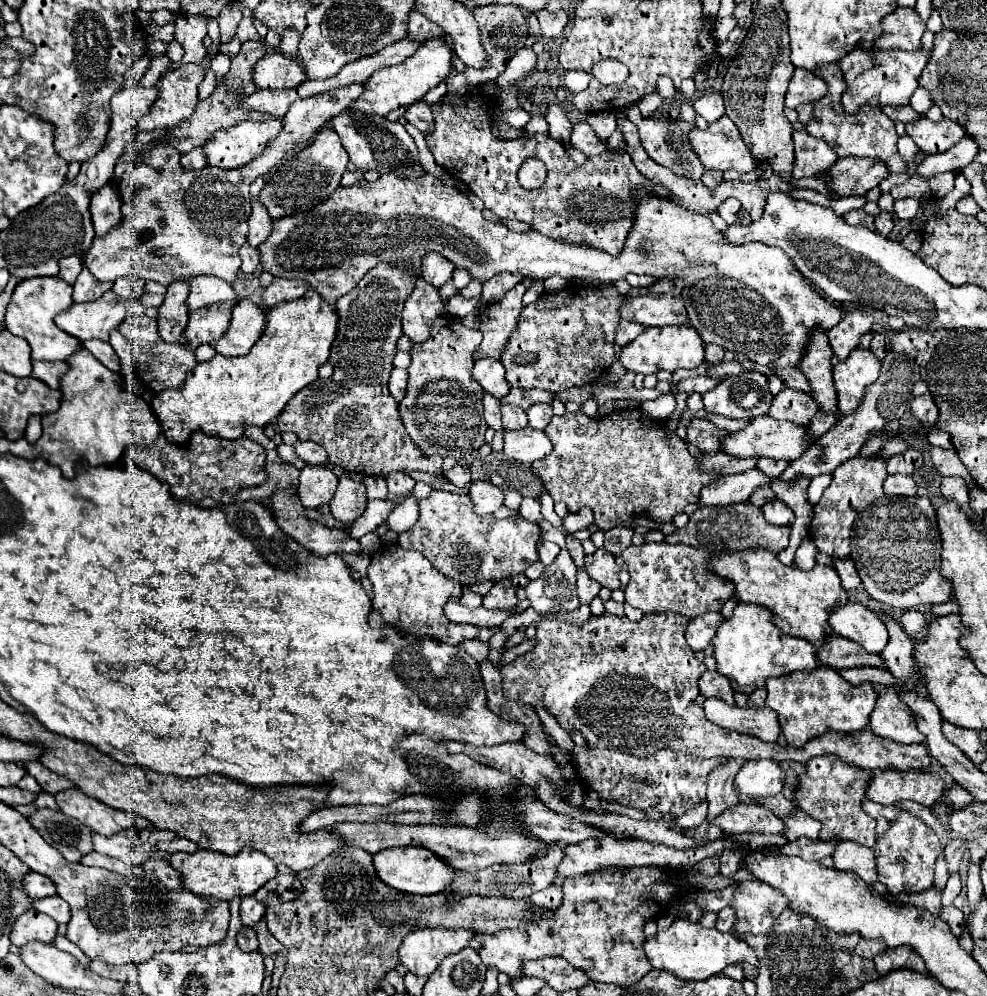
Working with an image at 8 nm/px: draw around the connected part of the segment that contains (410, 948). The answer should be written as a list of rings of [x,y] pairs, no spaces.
[[[416,929],[404,937],[400,961],[414,975],[428,977],[446,955],[464,949],[472,937],[474,931],[470,929]]]

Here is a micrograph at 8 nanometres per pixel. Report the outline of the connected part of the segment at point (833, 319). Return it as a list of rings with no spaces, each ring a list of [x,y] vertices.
[[[394,173],[380,175],[374,183],[362,179],[352,187],[340,187],[328,201],[314,207],[308,213],[298,213],[290,217],[274,219],[274,227],[270,237],[258,247],[262,269],[270,271],[274,277],[284,279],[302,279],[310,283],[328,303],[336,303],[342,295],[346,295],[356,287],[368,269],[378,263],[388,263],[402,271],[414,271],[420,275],[422,257],[426,253],[442,253],[456,267],[466,269],[472,279],[484,283],[496,273],[524,273],[530,279],[546,279],[554,273],[564,279],[592,279],[600,283],[612,283],[628,273],[636,275],[652,275],[652,277],[668,277],[684,281],[684,303],[688,311],[688,319],[692,327],[700,333],[704,343],[716,343],[728,351],[738,351],[748,355],[752,363],[766,365],[770,369],[782,367],[798,367],[802,355],[806,353],[806,345],[814,329],[830,331],[840,319],[842,309],[832,301],[824,299],[794,267],[792,259],[778,247],[770,247],[764,243],[730,243],[722,231],[718,231],[712,221],[704,215],[690,213],[676,203],[654,197],[646,191],[638,193],[638,209],[636,223],[630,229],[626,245],[618,257],[599,249],[590,249],[584,245],[570,245],[564,241],[554,241],[536,231],[528,233],[512,233],[502,223],[490,223],[482,217],[478,209],[470,203],[466,195],[456,191],[454,187],[444,187],[438,177],[426,175],[420,181],[408,181],[396,177]]]

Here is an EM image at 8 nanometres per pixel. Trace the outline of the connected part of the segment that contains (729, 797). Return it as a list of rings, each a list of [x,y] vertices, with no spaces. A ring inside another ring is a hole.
[[[728,759],[724,765],[712,769],[708,775],[708,821],[716,819],[724,809],[730,809],[740,803],[738,793],[734,791],[734,777],[744,765],[744,759]]]

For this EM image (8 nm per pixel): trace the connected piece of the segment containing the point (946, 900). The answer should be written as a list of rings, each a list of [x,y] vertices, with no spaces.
[[[952,873],[948,883],[946,883],[946,889],[942,891],[942,905],[950,905],[958,893],[962,891],[962,881],[960,881],[960,875],[958,873]]]

